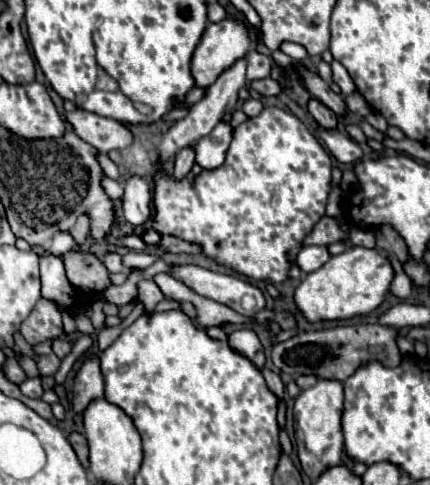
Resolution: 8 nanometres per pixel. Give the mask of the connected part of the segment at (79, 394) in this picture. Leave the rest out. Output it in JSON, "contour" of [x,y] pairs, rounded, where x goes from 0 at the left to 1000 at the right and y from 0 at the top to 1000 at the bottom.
{"contour":[[[212,730],[198,738],[193,755],[174,775],[170,841],[174,849],[193,849],[212,825],[240,821],[240,816],[244,816],[244,779],[230,755],[230,734]]]}

